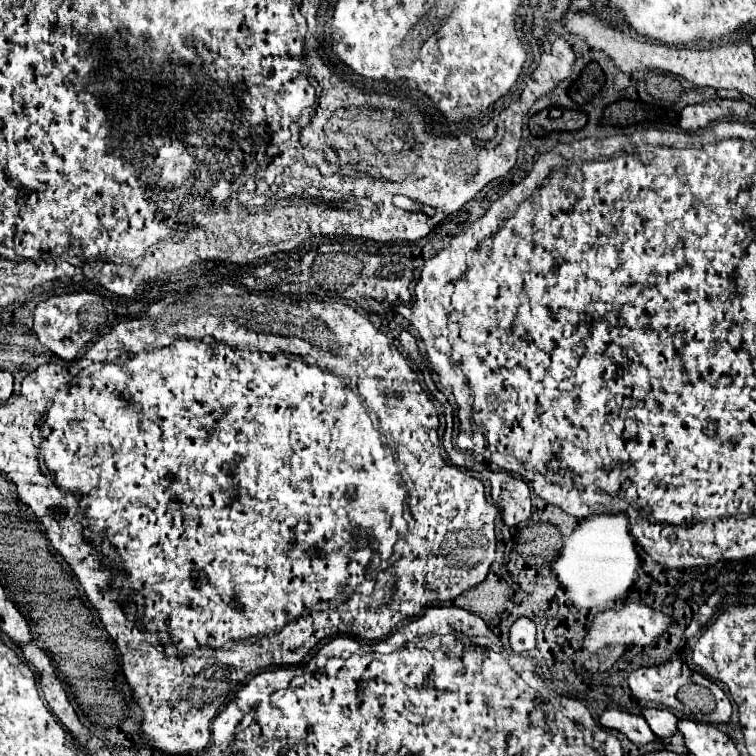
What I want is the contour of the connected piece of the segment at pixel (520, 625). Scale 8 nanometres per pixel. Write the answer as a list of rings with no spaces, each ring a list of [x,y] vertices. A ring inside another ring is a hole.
[[[519,618],[511,626],[511,636],[509,636],[513,652],[527,652],[535,648],[535,622],[531,618]]]

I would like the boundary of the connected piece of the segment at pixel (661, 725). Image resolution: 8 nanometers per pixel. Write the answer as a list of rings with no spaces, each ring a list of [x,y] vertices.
[[[645,708],[643,718],[649,722],[649,728],[659,736],[659,738],[671,738],[677,734],[677,716],[669,710],[661,708]]]

